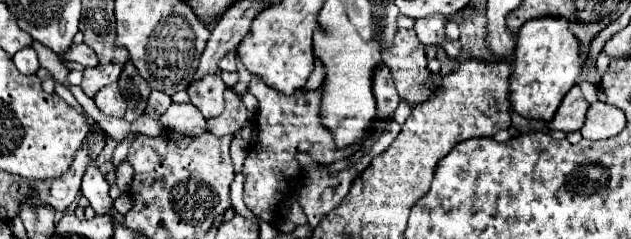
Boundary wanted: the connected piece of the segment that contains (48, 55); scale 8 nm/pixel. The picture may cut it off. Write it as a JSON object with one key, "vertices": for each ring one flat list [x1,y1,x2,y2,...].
{"vertices":[[32,42,32,48,36,50,36,54,38,54,38,58,40,58,40,66,46,68,60,84,66,84,68,72,66,72,66,68,62,66,60,58,54,56,48,46,42,46,42,44,38,44,38,42]]}

